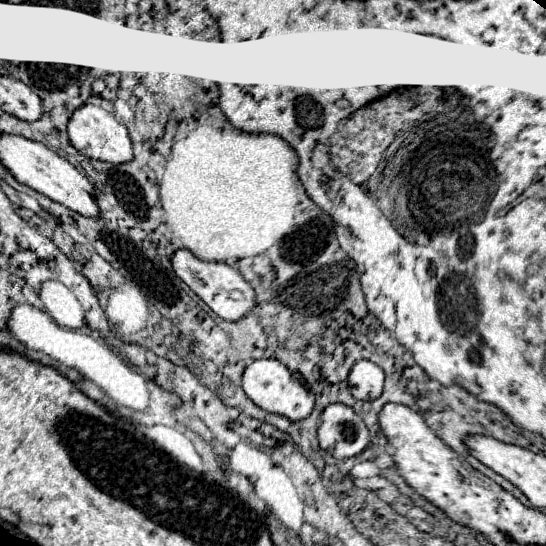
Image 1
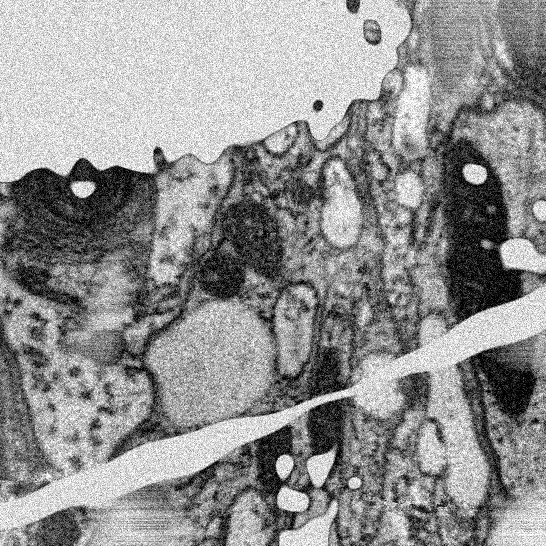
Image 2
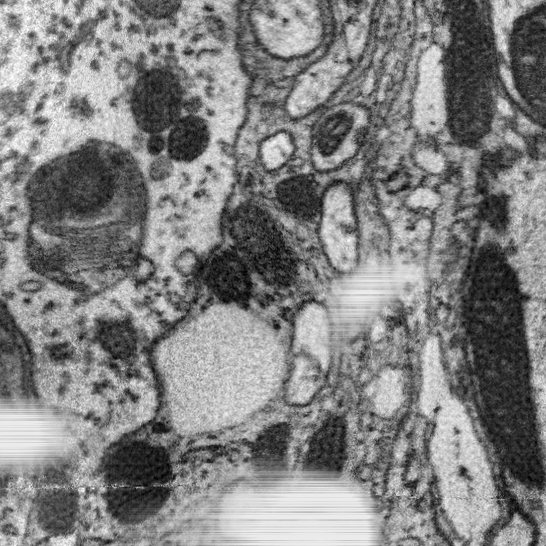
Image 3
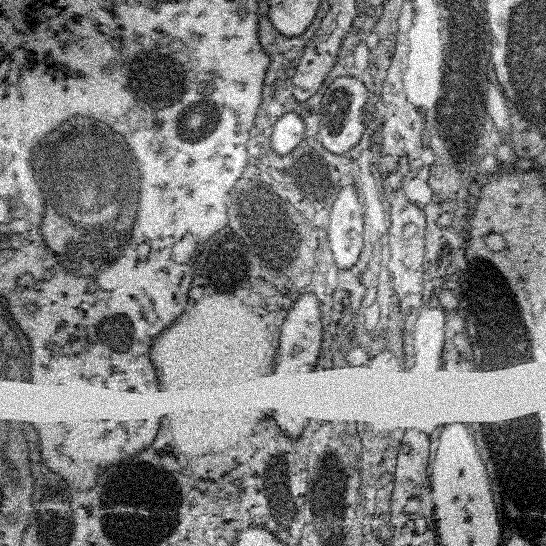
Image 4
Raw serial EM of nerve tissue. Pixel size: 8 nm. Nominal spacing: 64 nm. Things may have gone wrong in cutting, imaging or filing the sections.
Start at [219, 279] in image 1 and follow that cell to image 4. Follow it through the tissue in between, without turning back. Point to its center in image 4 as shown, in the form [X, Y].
[300, 344]

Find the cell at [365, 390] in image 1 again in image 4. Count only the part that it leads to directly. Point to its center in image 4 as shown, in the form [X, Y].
[288, 132]

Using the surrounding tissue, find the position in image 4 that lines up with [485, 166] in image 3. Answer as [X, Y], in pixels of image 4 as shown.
[466, 159]

